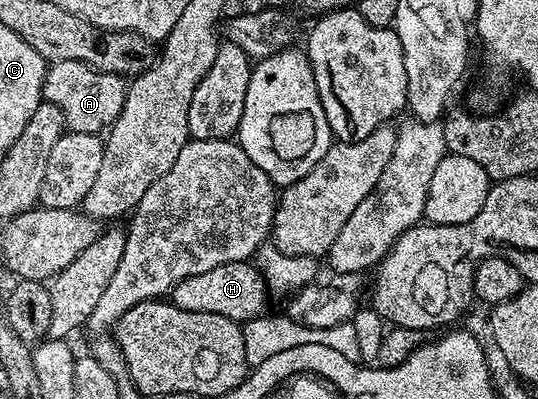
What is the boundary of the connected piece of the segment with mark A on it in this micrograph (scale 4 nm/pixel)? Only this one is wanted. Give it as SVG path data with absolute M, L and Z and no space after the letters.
M55 60L47 67L42 95L45 103L61 110L63 125L69 131L102 134L124 110L127 87L127 81L116 74L98 72L84 62Z

